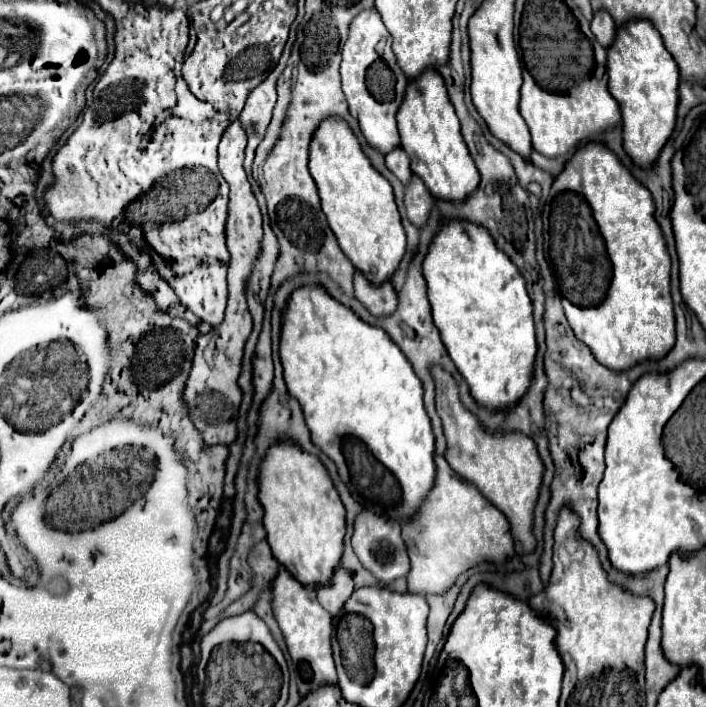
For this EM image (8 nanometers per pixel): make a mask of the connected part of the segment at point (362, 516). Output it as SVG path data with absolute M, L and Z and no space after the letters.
M362 509L354 519L354 533L352 533L352 547L362 565L372 571L380 583L388 585L398 577L406 577L410 559L406 555L406 545L400 537L400 523L388 519L386 515L376 515L372 509Z

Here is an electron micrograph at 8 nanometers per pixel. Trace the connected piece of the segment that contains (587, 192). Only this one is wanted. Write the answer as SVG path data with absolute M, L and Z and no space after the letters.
M596 141L580 147L564 163L550 191L576 191L588 199L612 261L612 281L600 305L572 307L570 301L562 301L574 335L590 347L602 365L616 371L624 371L642 359L664 357L676 341L670 299L670 255L654 217L650 191L636 181L614 151Z

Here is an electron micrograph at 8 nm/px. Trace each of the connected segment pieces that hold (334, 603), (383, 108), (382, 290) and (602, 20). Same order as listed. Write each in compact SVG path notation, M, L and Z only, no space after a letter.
M338 565L334 569L330 583L316 585L316 599L330 615L336 617L340 613L340 605L344 605L344 601L352 595L352 591L354 591L352 573L342 565Z
M364 9L364 11L358 13L358 17L352 19L348 39L342 47L342 67L340 67L342 91L348 99L350 113L358 119L360 129L364 133L364 137L368 139L368 143L372 147L376 147L378 151L388 153L388 151L392 151L394 147L400 145L398 127L396 127L396 109L400 107L400 101L404 99L406 83L402 81L402 75L400 75L400 83L394 85L394 97L374 97L370 93L368 85L366 85L366 71L380 57L384 57L388 61L388 65L394 67L396 59L394 59L394 53L392 53L392 35L384 27L384 23L380 19L380 13L376 9Z
M358 269L354 273L354 297L364 303L372 315L388 315L396 309L396 291L392 281L372 285Z
M594 11L594 17L592 17L590 27L592 27L592 33L596 35L596 39L598 39L602 45L608 47L610 41L612 41L612 37L614 37L614 29L616 29L612 17L610 17L606 11L600 11L600 13Z

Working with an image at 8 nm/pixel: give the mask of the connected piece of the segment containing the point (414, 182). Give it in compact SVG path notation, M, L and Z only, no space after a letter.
M412 173L410 181L406 183L404 187L404 205L406 205L406 213L408 213L408 219L416 225L416 227L422 227L428 213L430 213L430 207L432 207L432 195L430 191L426 189L426 185L422 183L422 179L418 175Z

